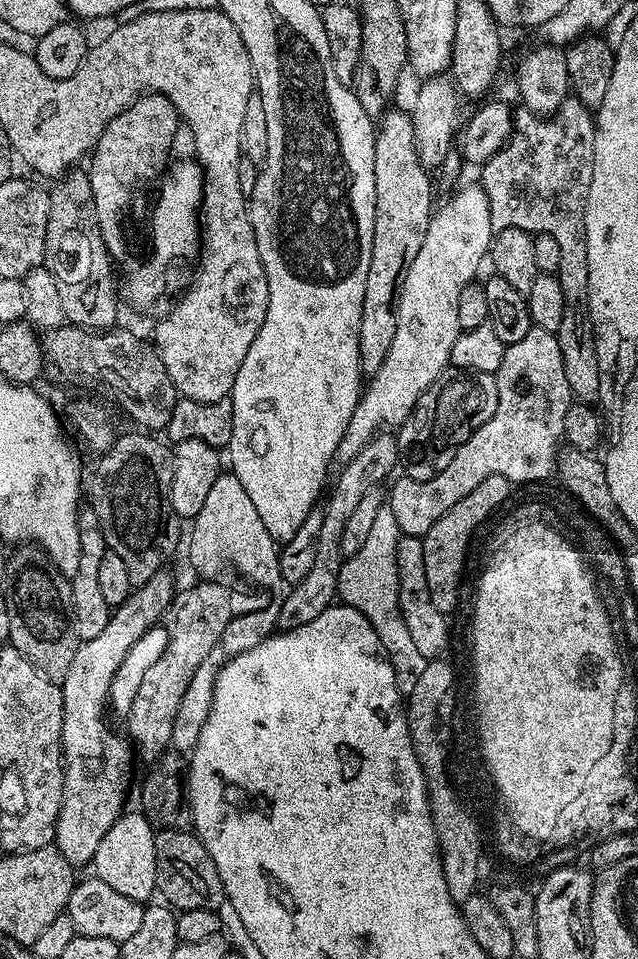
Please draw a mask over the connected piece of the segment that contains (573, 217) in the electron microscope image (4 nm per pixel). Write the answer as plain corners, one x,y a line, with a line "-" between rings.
507,147
499,148
493,156
489,158
479,169
480,177
478,183
484,189
486,198
490,202
490,222
496,232
501,232
507,228
517,228
518,230
526,230
530,233
541,232
542,234
550,234
557,240
558,247
561,249
561,265
555,275
559,278
559,285
562,294
565,295
565,309
562,315
560,328
555,332
558,338
558,346
562,355
562,367
565,369
566,382
570,385
573,397
581,403
593,403
599,399
601,379
598,377
598,358
596,350
596,336
593,334
592,320
589,318
589,255
586,249
586,226
585,226
585,210
588,195
590,194
590,178
594,178
594,154
591,150
584,152
508,152

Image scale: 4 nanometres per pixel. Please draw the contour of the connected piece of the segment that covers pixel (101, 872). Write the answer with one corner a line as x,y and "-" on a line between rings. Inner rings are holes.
125,811
116,819
114,826
110,826
106,834
102,834
102,842
91,863
91,867
96,868
95,879
106,882
106,886
114,886
114,890
118,890
118,894
126,894
126,898
141,902
151,901
156,892
155,837
156,832
143,812

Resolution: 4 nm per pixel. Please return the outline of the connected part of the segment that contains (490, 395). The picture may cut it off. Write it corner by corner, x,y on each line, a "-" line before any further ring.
451,366
445,368
444,373
424,391
422,398
418,398
414,410
395,433
400,455
398,464
403,475
415,480
425,480
446,470
446,466
450,466
450,458
454,458
456,448
462,446
462,442
466,442
466,438
470,438
470,434
474,434
474,430
478,430
478,426
482,426
482,422
486,422
490,414
494,414
494,406
498,406
498,386
493,373
468,372
464,368

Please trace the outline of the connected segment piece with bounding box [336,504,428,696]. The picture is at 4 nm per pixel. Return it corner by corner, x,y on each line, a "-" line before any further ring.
386,504
380,507
364,545
357,554
347,557
341,563
336,591
337,597
343,603
362,613
373,626
392,664
395,684
400,694
406,696
414,690
415,683
426,670
428,660
415,648
398,602
400,579
397,572
397,544
401,535
394,512

